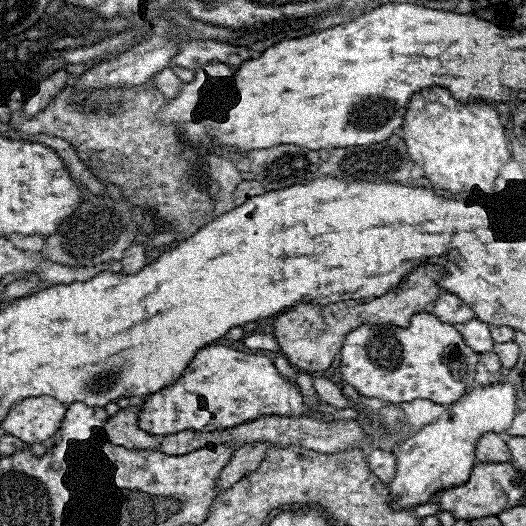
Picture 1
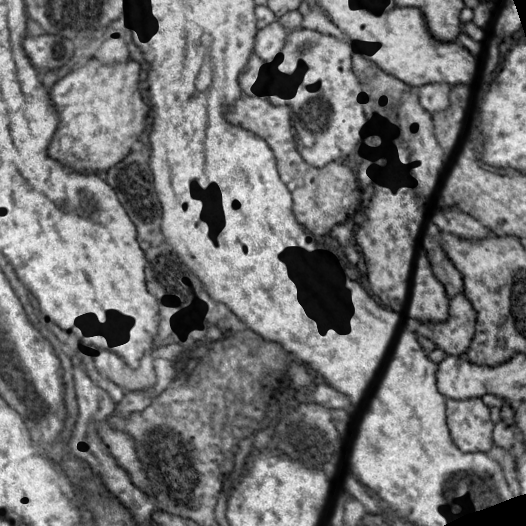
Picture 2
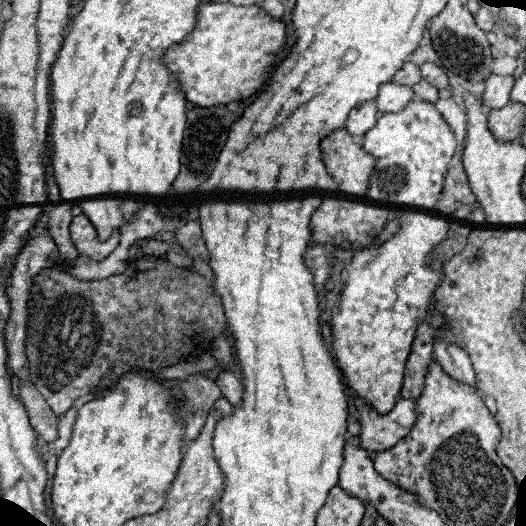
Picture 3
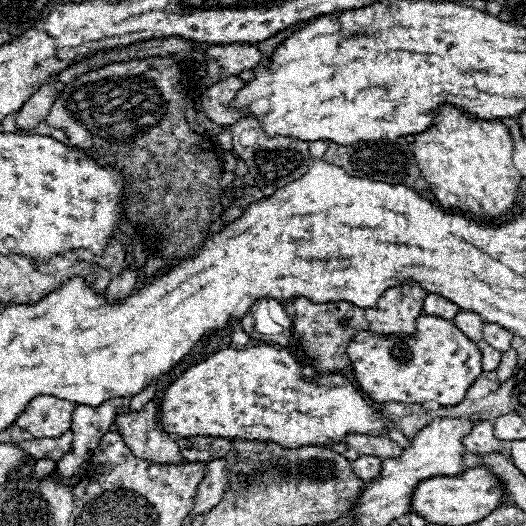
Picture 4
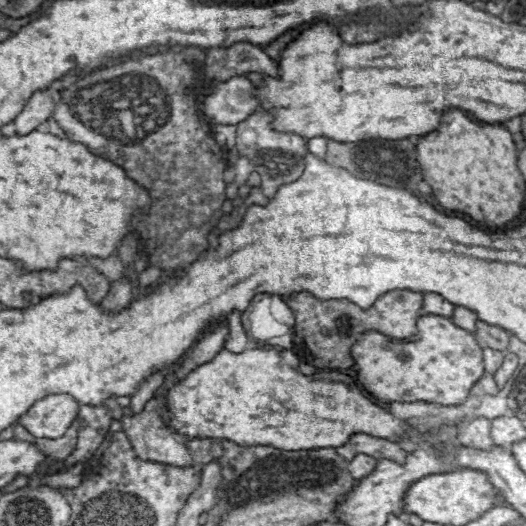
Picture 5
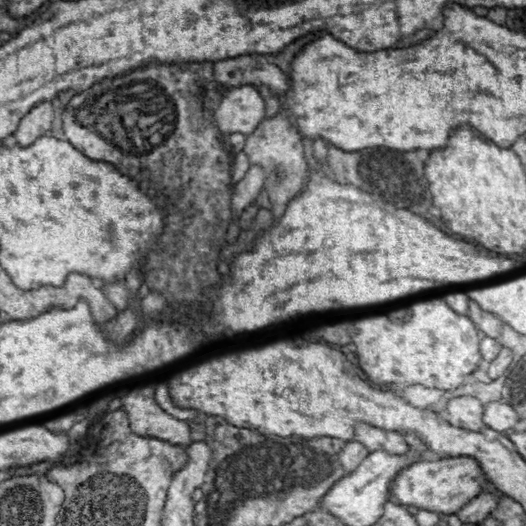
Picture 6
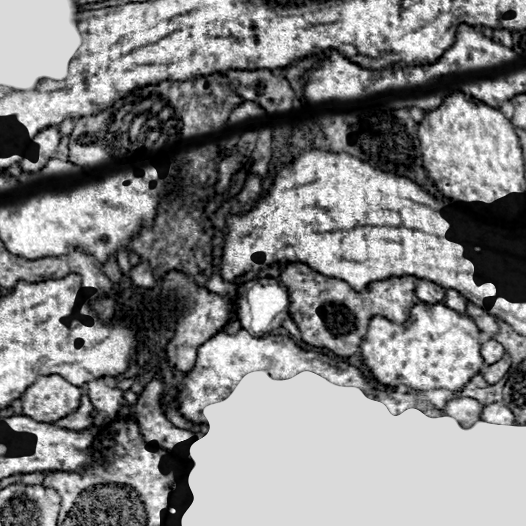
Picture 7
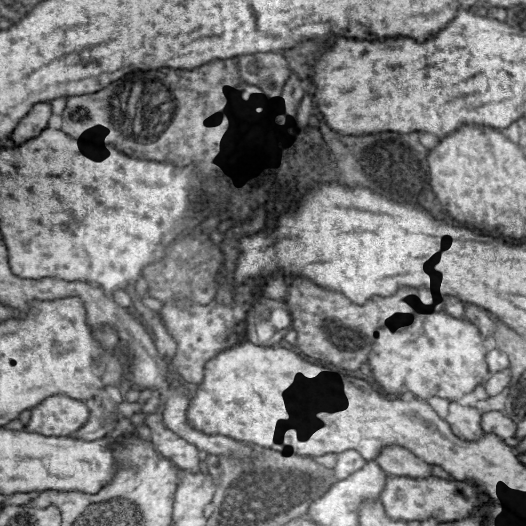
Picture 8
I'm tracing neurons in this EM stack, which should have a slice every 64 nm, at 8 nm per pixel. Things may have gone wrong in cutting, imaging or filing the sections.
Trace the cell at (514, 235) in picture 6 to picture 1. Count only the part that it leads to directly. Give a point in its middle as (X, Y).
(461, 145)

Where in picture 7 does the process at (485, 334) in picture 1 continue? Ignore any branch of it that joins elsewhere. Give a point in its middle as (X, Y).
(454, 300)

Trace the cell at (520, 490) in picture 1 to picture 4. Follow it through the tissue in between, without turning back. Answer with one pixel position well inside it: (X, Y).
(459, 501)

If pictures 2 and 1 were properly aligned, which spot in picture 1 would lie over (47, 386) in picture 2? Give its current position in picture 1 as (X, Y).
(217, 16)

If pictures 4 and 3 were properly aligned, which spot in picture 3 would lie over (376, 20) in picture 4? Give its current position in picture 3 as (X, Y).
(69, 90)

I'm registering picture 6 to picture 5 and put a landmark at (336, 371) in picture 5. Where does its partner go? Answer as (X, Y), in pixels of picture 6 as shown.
(328, 348)

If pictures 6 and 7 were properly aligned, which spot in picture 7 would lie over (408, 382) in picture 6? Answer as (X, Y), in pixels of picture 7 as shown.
(410, 387)

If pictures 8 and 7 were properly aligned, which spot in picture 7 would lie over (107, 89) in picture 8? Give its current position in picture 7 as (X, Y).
(113, 112)

